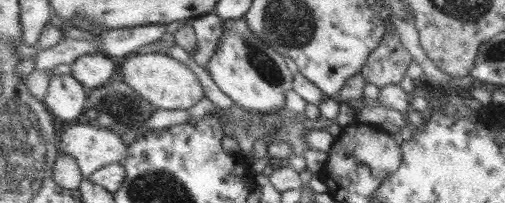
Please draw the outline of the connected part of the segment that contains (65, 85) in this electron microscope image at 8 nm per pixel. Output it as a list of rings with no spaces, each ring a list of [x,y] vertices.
[[[69,72],[50,77],[48,90],[43,100],[45,109],[59,122],[86,119],[87,93]]]

